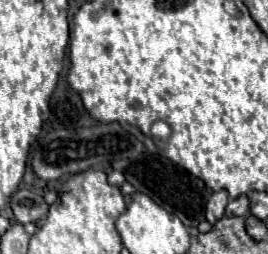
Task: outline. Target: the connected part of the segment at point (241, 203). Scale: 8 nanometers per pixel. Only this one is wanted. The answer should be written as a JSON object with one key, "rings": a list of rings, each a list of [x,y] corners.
{"rings":[[[240,196],[236,200],[230,200],[228,206],[226,206],[226,216],[246,216],[248,214],[248,198],[246,196]]]}

